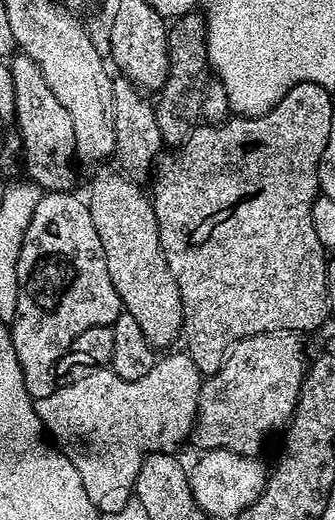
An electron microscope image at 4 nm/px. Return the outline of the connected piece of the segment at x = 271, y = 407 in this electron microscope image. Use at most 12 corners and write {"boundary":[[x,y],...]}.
{"boundary":[[294,333],[249,335],[202,385],[199,448],[263,454],[308,366]]}

